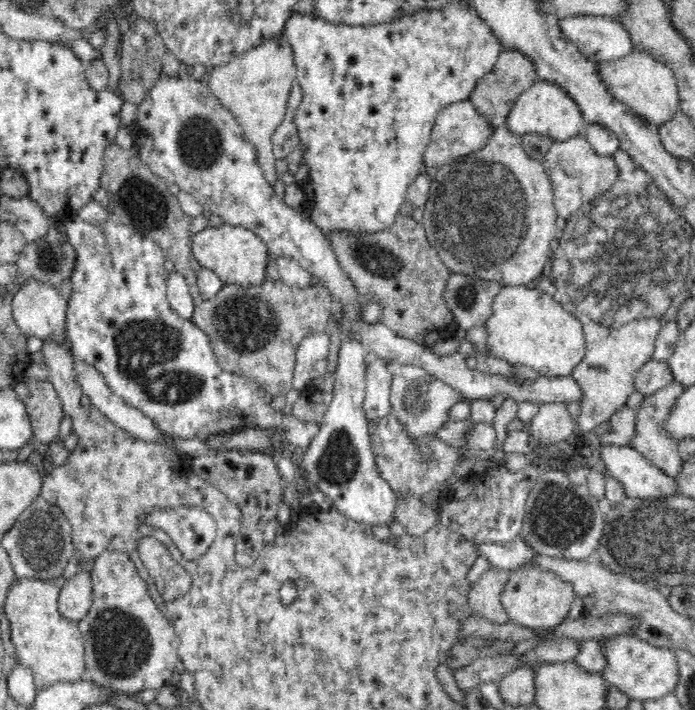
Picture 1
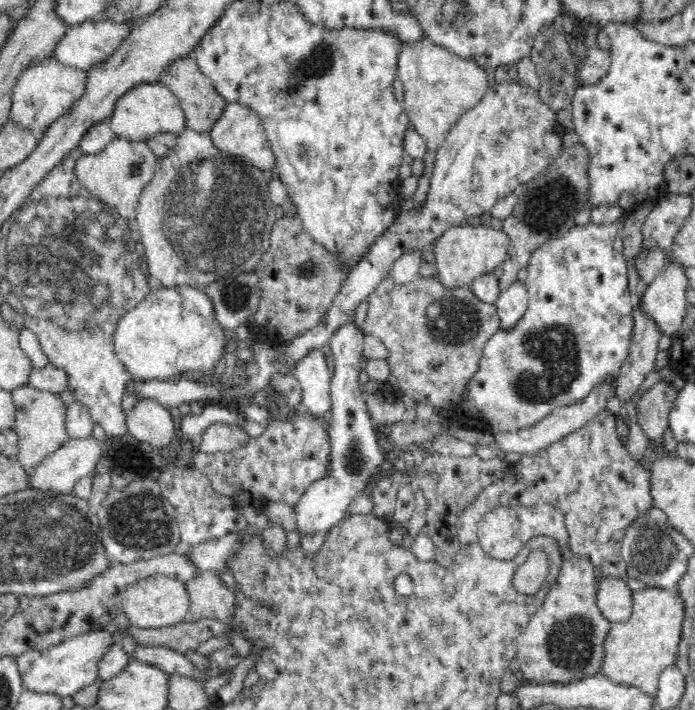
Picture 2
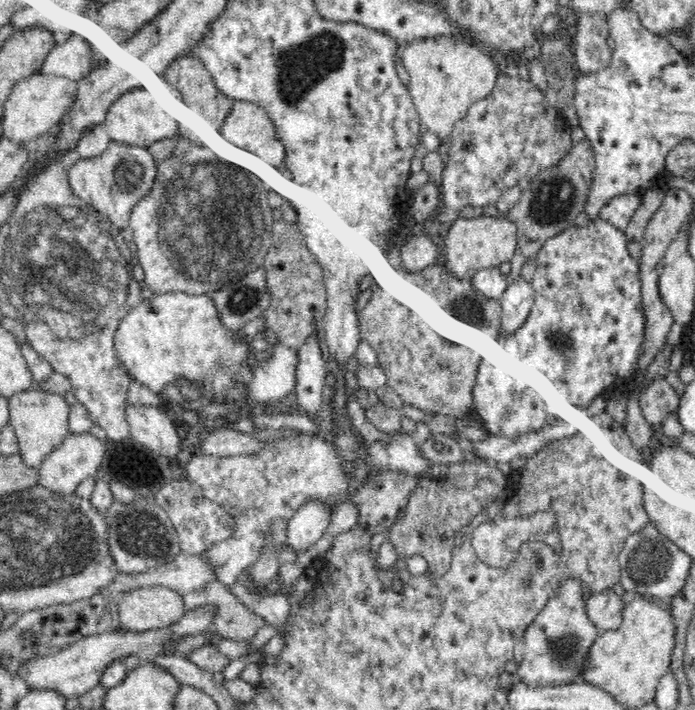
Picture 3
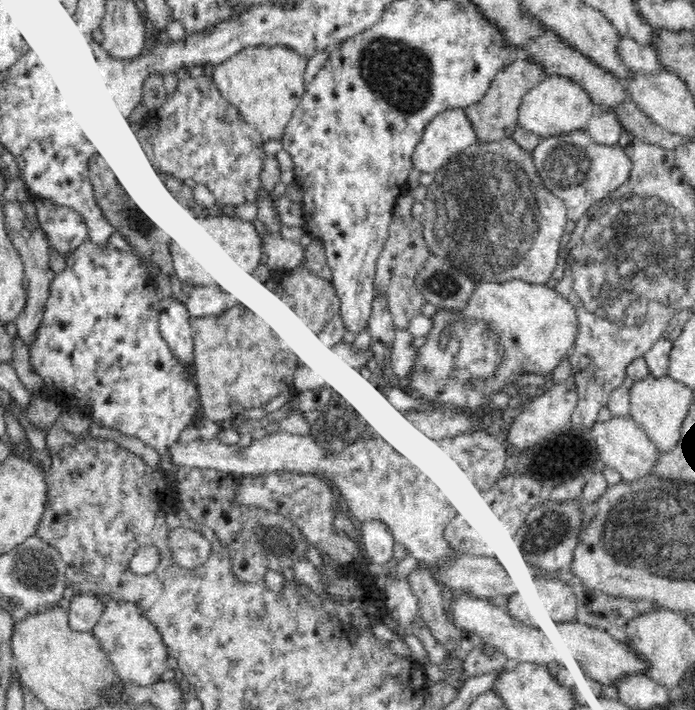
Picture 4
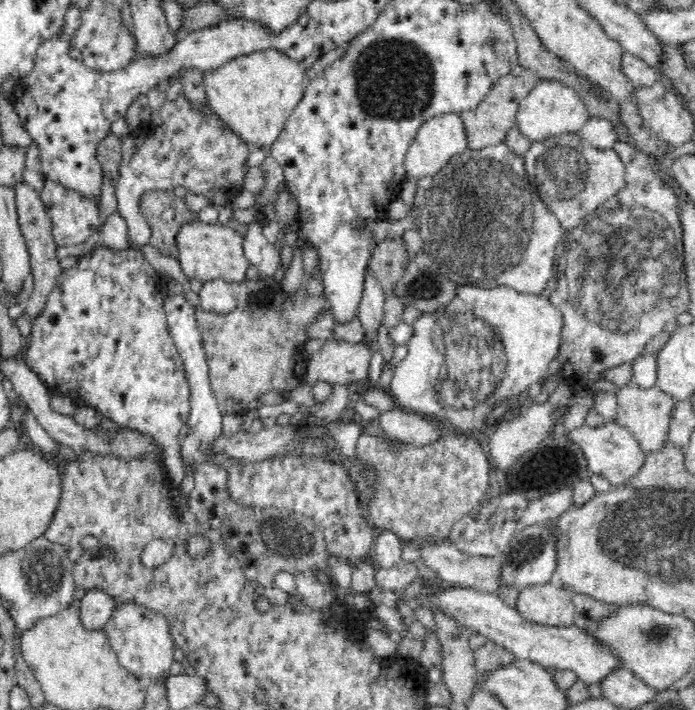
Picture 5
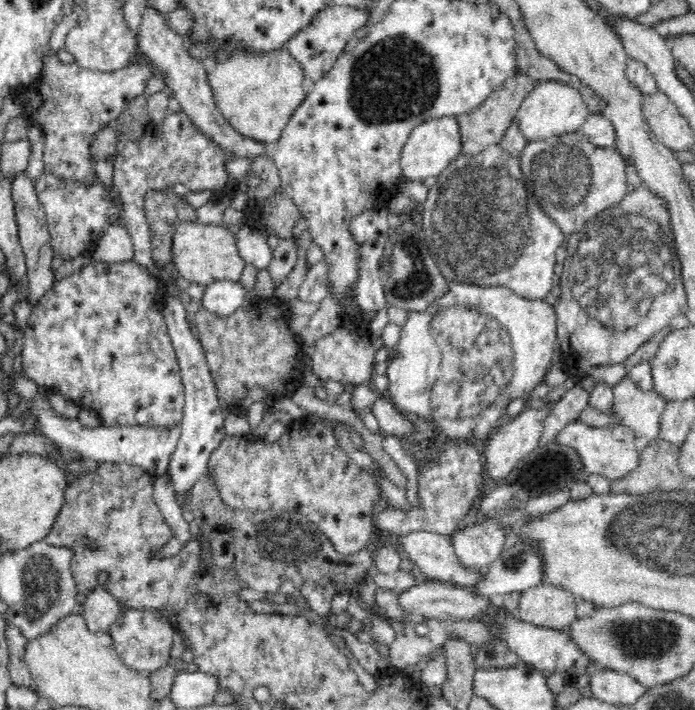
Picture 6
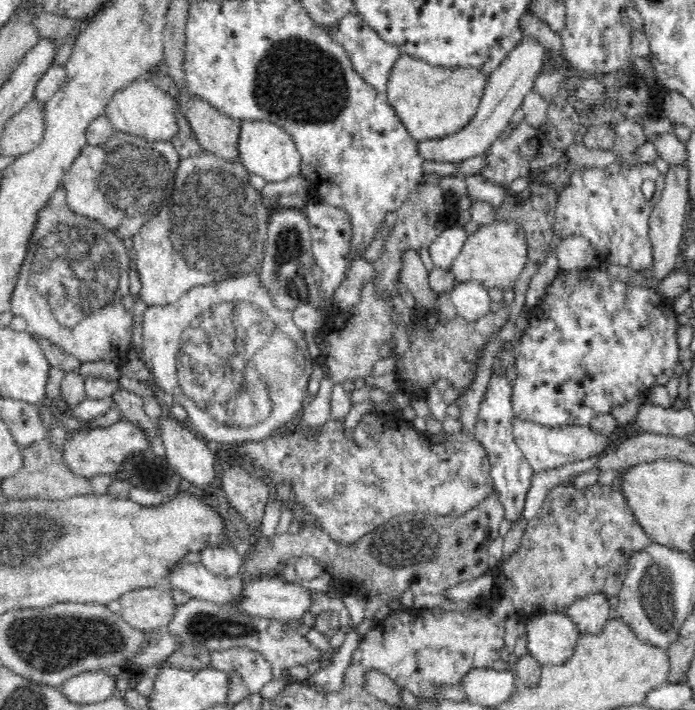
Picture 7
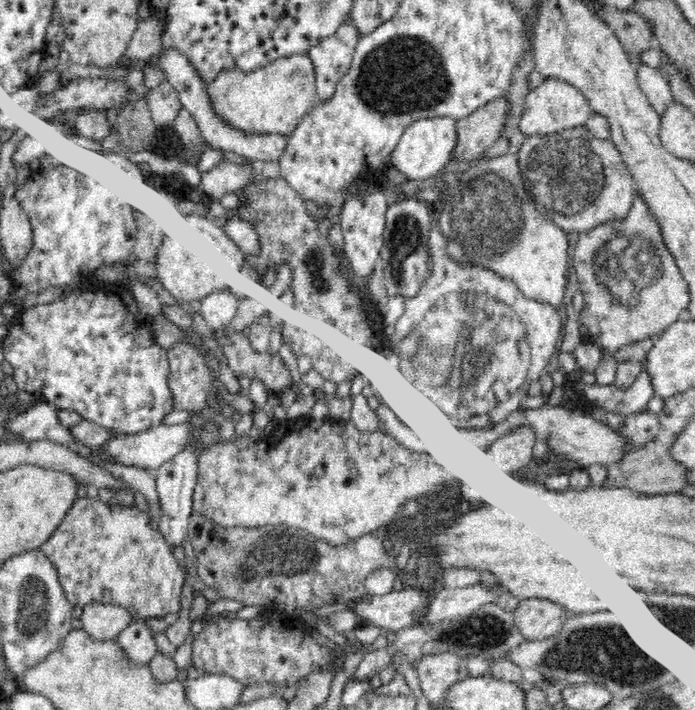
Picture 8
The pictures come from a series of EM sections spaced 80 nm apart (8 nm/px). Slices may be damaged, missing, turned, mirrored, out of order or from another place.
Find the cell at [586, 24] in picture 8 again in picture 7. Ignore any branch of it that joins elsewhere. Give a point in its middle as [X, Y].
[128, 39]

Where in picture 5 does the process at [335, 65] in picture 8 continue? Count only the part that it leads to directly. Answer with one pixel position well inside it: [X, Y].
[66, 108]

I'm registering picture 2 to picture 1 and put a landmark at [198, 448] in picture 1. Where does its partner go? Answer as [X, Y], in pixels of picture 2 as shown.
[496, 448]

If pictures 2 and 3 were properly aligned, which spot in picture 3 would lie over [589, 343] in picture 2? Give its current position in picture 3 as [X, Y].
[594, 337]

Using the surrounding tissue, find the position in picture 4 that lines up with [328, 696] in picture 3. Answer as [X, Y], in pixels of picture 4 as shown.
[357, 699]

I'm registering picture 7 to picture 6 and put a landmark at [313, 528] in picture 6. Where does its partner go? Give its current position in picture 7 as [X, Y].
[381, 528]

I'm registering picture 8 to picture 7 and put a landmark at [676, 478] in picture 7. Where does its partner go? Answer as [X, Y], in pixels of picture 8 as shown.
[15, 482]

